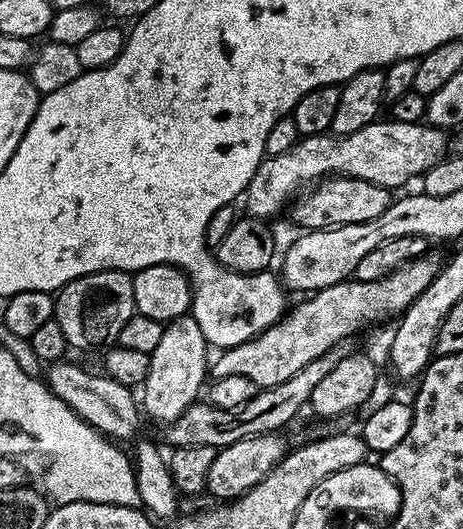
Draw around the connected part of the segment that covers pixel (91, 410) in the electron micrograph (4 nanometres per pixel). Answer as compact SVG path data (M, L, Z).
M65 359L47 366L46 384L53 395L62 399L62 403L69 405L86 424L103 433L105 437L124 443L127 437L134 436L140 425L142 409L137 398L136 401L132 398L133 390L104 376L103 372L91 373L80 365L71 365L70 361Z

